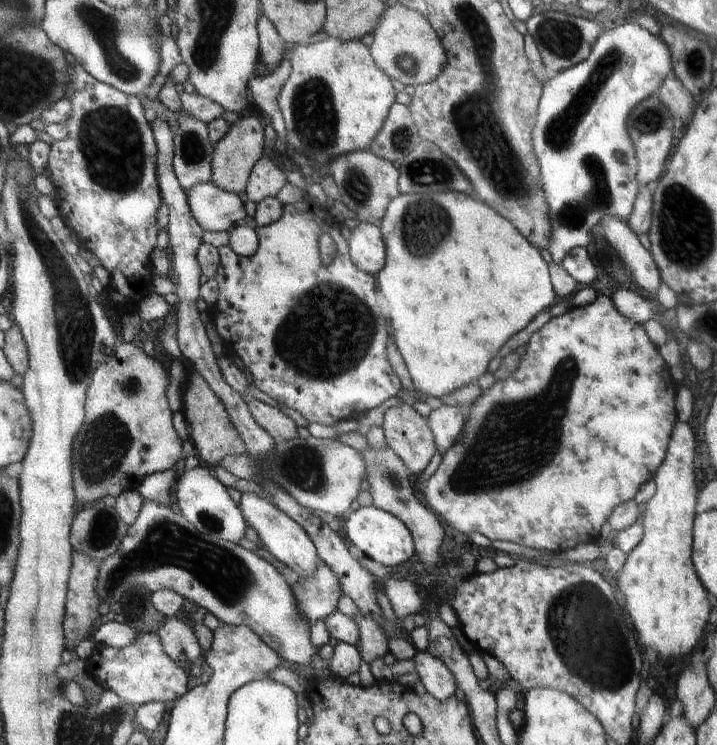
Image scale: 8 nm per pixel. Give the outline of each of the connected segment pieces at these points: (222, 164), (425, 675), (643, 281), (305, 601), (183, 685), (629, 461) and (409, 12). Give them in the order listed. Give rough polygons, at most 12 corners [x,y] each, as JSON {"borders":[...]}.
{"borders":[[[248,116],[214,144],[211,181],[240,193],[264,154],[264,126]],[[416,650],[411,662],[440,701],[456,693],[454,676],[440,658]],[[608,215],[604,236],[644,292],[662,274],[626,221]],[[322,560],[295,596],[311,624],[336,612],[342,585]],[[156,633],[96,647],[102,689],[138,708],[187,692]],[[599,294],[484,388],[422,496],[556,554],[654,479],[676,384]],[[386,8],[369,41],[377,66],[405,87],[447,63],[426,16]]]}

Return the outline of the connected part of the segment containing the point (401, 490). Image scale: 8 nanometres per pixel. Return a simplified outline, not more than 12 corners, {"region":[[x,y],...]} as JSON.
{"region":[[369,446],[369,492],[402,520],[422,564],[438,560],[444,534],[416,500],[410,468],[389,447]]}

